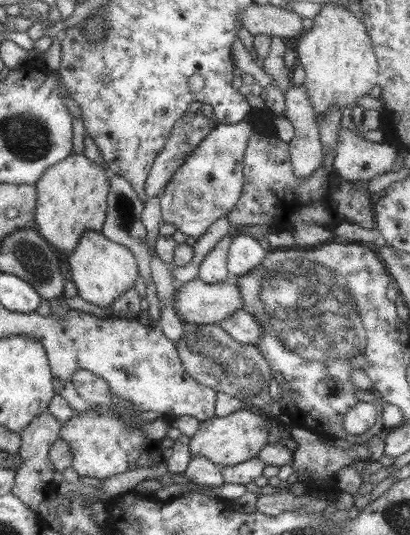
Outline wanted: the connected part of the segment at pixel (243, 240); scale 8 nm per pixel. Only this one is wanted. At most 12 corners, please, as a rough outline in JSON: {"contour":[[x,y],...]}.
{"contour":[[232,234],[230,279],[248,274],[266,254],[248,234]]}

